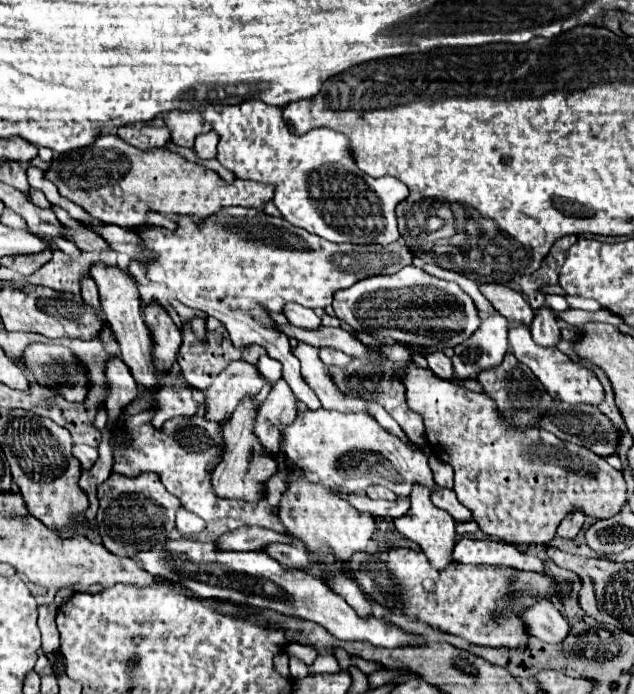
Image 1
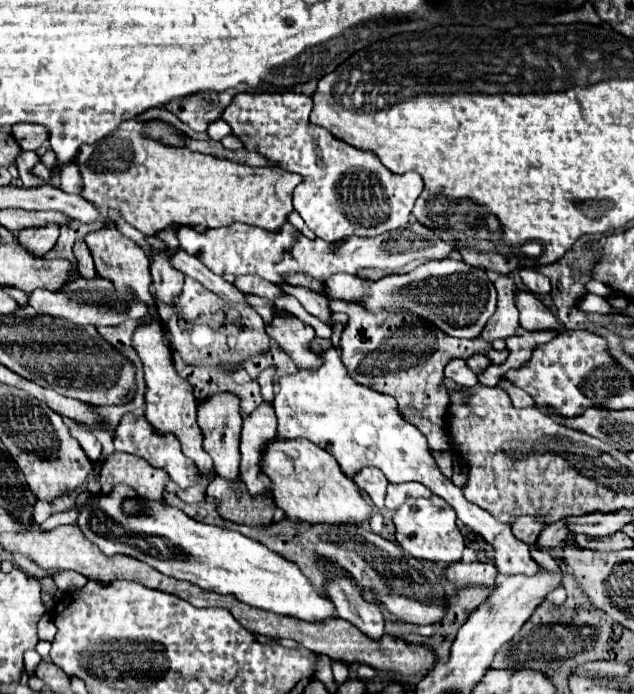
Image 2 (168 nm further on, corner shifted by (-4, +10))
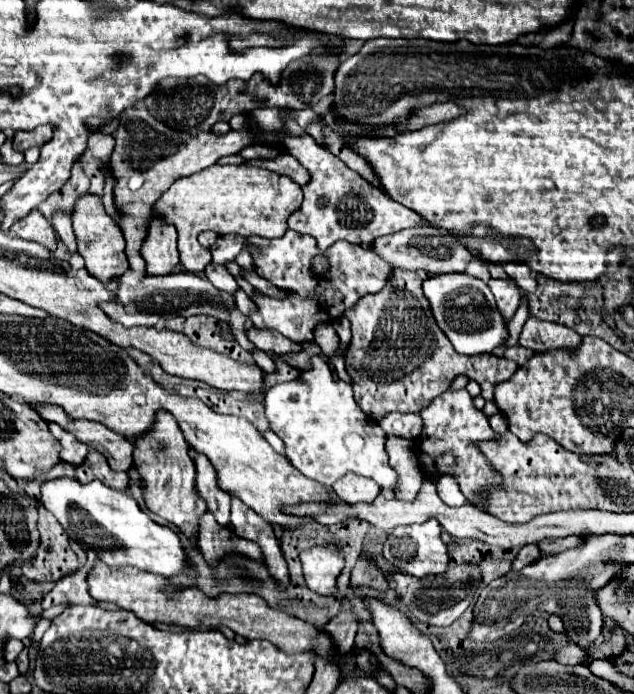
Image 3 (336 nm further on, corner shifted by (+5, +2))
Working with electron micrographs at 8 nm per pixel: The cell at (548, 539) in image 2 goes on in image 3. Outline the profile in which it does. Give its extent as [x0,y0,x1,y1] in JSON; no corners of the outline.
[511,545,539,569]

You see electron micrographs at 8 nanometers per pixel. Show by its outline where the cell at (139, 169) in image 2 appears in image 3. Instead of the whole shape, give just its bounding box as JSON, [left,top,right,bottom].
[153,165,301,273]

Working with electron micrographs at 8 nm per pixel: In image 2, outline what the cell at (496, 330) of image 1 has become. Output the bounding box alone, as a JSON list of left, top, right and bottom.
[480,275,520,341]

